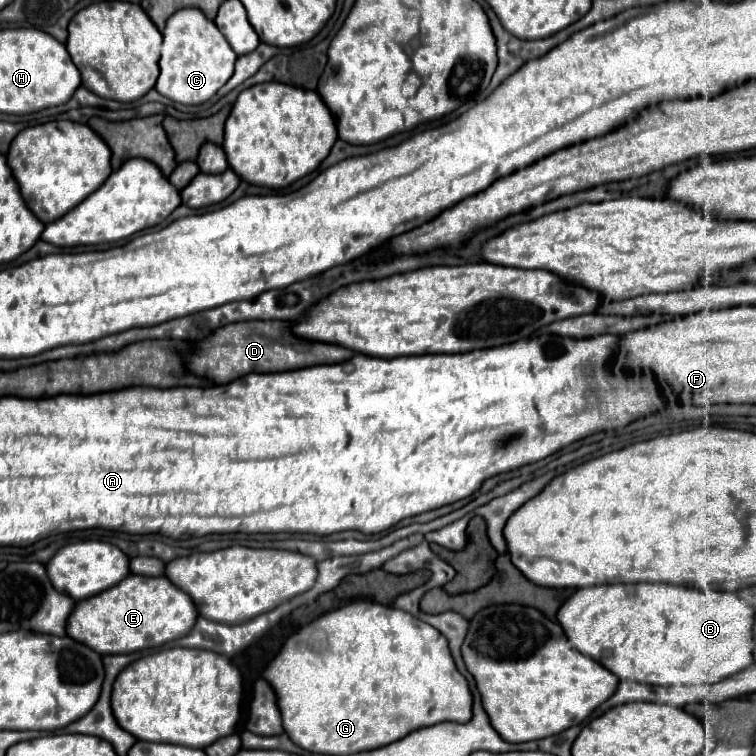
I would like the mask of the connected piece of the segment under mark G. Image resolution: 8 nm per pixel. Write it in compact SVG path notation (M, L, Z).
M373 601L349 603L335 609L287 639L263 677L273 685L285 731L299 747L313 753L349 755L389 745L409 731L443 721L467 723L473 717L473 695L457 671L447 639L407 611Z

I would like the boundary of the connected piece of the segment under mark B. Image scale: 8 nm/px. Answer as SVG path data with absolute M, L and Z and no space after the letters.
M615 583L583 587L569 597L557 619L571 643L613 671L619 683L629 680L645 685L695 685L717 683L755 663L753 659L753 619L755 609L725 591L699 591L669 583Z

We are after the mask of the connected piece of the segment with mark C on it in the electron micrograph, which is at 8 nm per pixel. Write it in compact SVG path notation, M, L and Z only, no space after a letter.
M181 9L169 19L163 31L163 47L159 59L161 73L155 89L181 105L205 103L233 75L235 59L235 51L213 21L209 21L199 9Z

